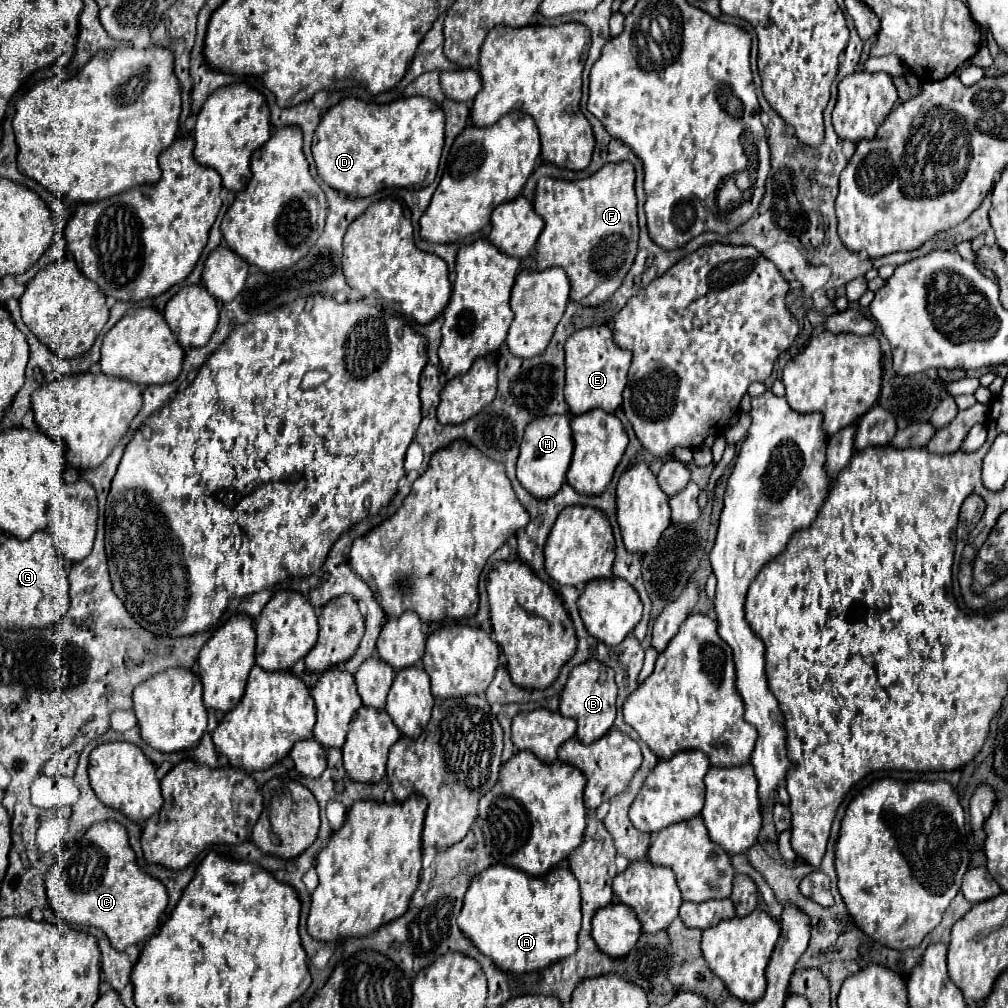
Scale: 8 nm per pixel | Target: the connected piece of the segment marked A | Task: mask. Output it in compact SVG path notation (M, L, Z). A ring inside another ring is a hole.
M494 865L476 875L464 895L464 905L458 915L458 927L480 953L490 957L504 973L530 973L544 969L576 951L576 935L580 931L580 887L568 867L556 867L544 877L532 877L508 865Z

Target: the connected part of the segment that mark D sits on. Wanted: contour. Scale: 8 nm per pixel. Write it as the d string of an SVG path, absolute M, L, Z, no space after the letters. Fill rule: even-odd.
M348 97L322 115L312 139L312 155L324 183L354 197L370 197L386 187L424 189L438 171L442 129L444 111L426 97L402 97L388 105Z

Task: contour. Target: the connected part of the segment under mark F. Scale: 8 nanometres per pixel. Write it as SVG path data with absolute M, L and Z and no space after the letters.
M626 163L606 165L594 175L580 181L562 181L554 177L540 177L534 195L534 211L544 219L544 229L536 243L538 269L562 267L570 281L570 299L594 307L604 303L622 285L622 279L632 267L638 249L638 215L636 215L636 191L634 169Z

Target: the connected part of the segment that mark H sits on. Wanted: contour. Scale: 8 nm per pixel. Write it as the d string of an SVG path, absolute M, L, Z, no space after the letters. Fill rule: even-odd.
M550 415L550 417L540 417L534 419L522 439L520 445L520 457L518 457L518 481L522 487L532 493L538 499L548 499L554 497L562 483L566 481L566 471L572 461L572 429L570 429L570 417L568 415Z

